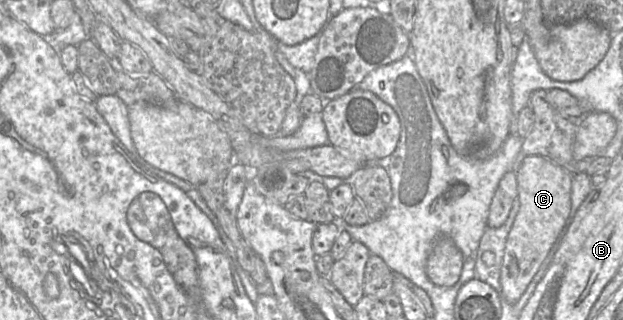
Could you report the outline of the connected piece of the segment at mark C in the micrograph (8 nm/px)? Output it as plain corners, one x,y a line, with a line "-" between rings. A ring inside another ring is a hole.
520,153
516,157
513,170
516,171
520,208
506,240
500,273
500,294
508,303
516,303
525,293
530,282
540,270
544,259
547,257
555,241
564,237
572,222
572,220
569,220
569,214
571,211
573,173
570,173
566,168
549,158
540,155
526,156
523,153

